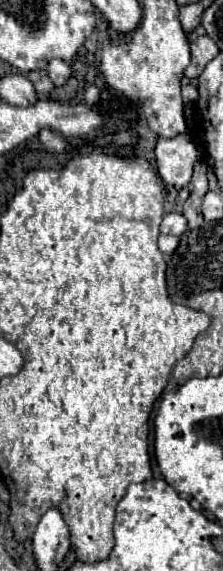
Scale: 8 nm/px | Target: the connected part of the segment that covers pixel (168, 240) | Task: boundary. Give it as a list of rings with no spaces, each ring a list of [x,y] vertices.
[[[161,235],[159,237],[159,241],[157,241],[157,245],[159,245],[159,249],[163,251],[163,253],[173,253],[173,249],[177,249],[177,237],[173,237],[173,235]]]

